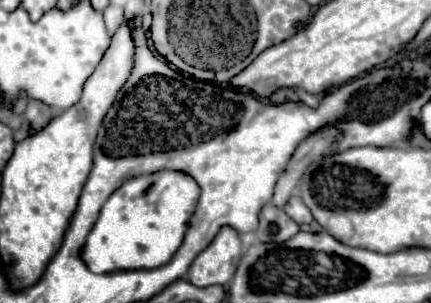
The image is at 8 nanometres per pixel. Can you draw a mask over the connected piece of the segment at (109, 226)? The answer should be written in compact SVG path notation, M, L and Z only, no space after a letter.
M159 170L129 178L101 208L101 216L81 248L81 260L95 274L165 266L183 244L197 200L199 186L185 172Z

